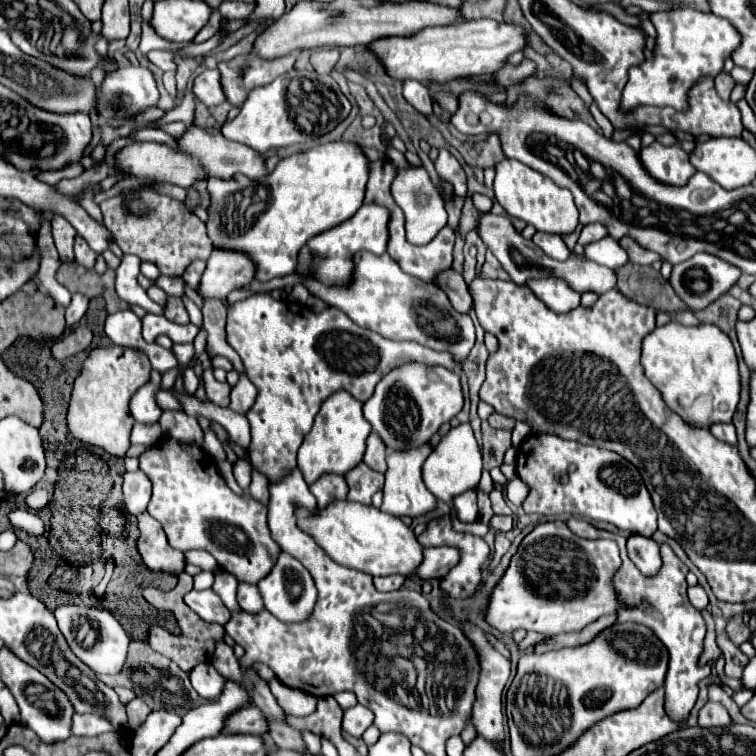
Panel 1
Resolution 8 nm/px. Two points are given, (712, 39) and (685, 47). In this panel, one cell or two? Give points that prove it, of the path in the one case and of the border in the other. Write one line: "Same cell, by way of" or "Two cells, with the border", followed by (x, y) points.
Same cell, by way of (715, 45)

